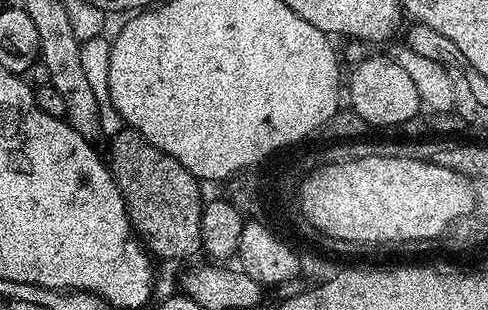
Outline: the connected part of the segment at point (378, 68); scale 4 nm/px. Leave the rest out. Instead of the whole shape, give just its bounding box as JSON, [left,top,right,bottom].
[346,54,421,129]

